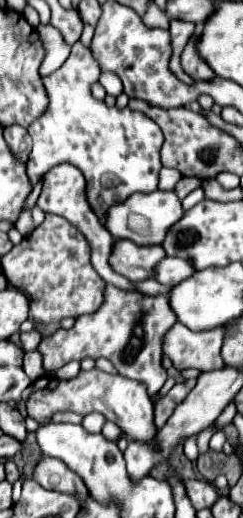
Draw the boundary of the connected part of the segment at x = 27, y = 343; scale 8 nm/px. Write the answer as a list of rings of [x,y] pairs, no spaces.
[[[36,330],[32,332],[20,332],[20,344],[22,344],[22,350],[36,350],[38,344],[40,344],[40,334]]]

